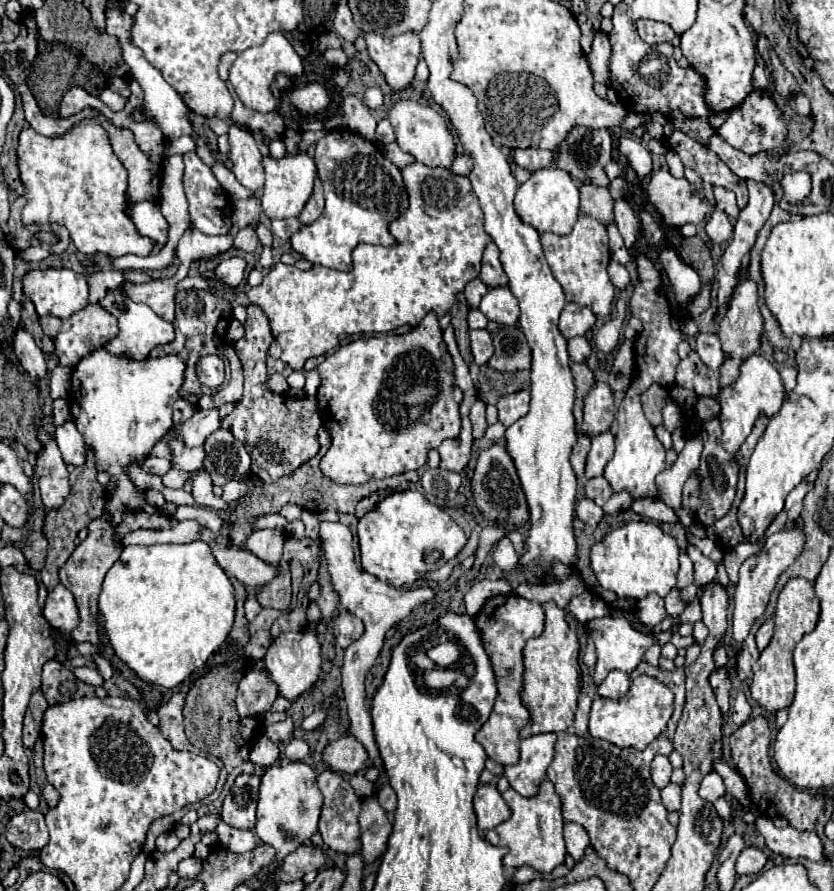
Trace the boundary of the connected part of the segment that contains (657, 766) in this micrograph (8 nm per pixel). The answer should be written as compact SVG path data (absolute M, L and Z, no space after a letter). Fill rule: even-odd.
M656 756L654 760L652 760L652 780L654 780L654 784L662 790L668 782L670 782L670 776L672 776L672 764L670 764L670 760L666 758L666 756Z

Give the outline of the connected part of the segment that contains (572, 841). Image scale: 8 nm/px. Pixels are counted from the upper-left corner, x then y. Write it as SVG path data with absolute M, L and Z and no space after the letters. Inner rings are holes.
M566 822L566 826L564 826L564 840L566 840L566 850L568 850L568 854L570 854L576 862L582 860L584 850L586 850L586 846L590 844L588 832L586 832L580 824Z

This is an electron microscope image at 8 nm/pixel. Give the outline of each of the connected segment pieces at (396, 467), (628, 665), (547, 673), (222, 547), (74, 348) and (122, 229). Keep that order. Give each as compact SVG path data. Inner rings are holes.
M430 312L412 332L406 334L384 334L384 338L380 336L364 336L360 340L354 340L350 344L340 346L334 354L326 356L326 360L322 364L316 366L316 372L320 374L320 388L316 394L318 400L318 408L320 408L320 416L322 416L322 424L324 428L330 432L330 448L324 454L324 458L320 460L320 470L326 478L330 478L336 484L366 484L372 478L386 478L386 476L394 476L394 474L402 474L408 470L418 470L420 466L426 464L426 454L430 448L438 448L442 440L446 438L456 438L460 434L460 414L458 414L458 404L452 398L452 388L454 388L454 362L450 352L446 350L446 344L442 340L442 328L438 324L438 316L434 312Z
M604 616L604 618L594 618L588 624L588 634L596 644L596 652L598 652L598 662L596 662L596 670L594 670L594 682L600 684L604 680L604 676L608 676L608 672L612 670L620 670L620 672L632 672L640 660L644 658L646 650L656 642L654 634L646 634L636 630L626 618L616 618L616 616Z
M554 602L544 604L546 626L544 632L526 644L524 648L524 690L522 702L530 710L530 722L520 732L522 738L540 734L540 732L564 732L574 724L574 712L578 706L580 694L580 666L578 652L580 642L576 632L572 632L566 622L568 612L558 608Z
M210 544L216 562L226 570L228 576L236 576L244 586L264 586L272 582L278 572L280 564L268 564L254 556L248 550L240 550L226 544Z
M100 302L88 304L64 320L60 334L54 340L60 364L74 368L84 356L88 356L88 352L108 344L116 332L116 318L106 312Z
M96 118L80 120L66 134L54 138L26 126L18 142L18 170L28 200L22 212L24 226L58 222L68 228L78 252L86 256L148 256L156 246L148 236L140 236L132 220L128 220L128 174L112 152L108 132Z

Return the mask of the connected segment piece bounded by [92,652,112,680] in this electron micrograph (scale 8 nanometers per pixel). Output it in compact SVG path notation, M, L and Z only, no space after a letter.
M98 652L92 654L92 660L94 660L98 672L102 674L102 678L104 678L104 680L110 680L110 678L112 678L112 666L110 666L110 662L108 662L106 658L102 658Z

